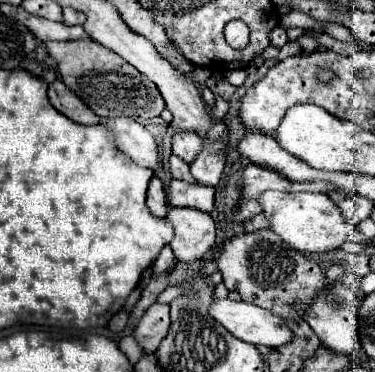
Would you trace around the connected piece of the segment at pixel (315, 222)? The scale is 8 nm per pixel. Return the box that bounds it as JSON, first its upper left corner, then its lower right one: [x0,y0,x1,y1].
[258,191,352,253]

